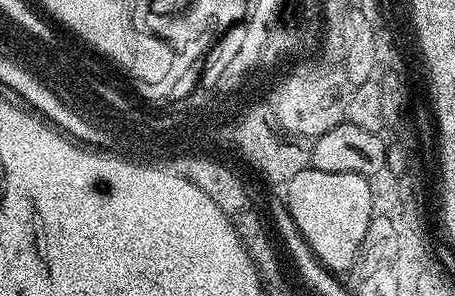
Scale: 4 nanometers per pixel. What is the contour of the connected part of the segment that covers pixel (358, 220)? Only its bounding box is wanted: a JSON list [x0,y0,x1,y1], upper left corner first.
[284,167,376,274]

